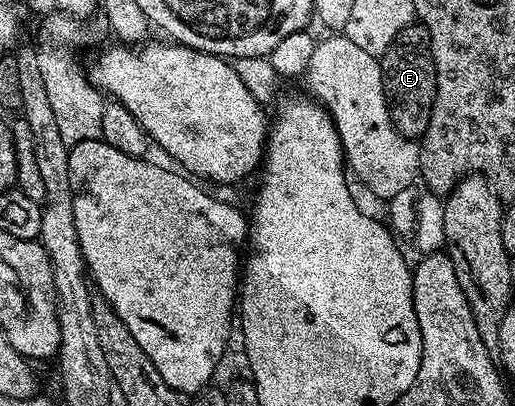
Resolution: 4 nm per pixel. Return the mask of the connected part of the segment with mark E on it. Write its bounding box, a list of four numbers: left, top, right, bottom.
[379,26,432,138]

